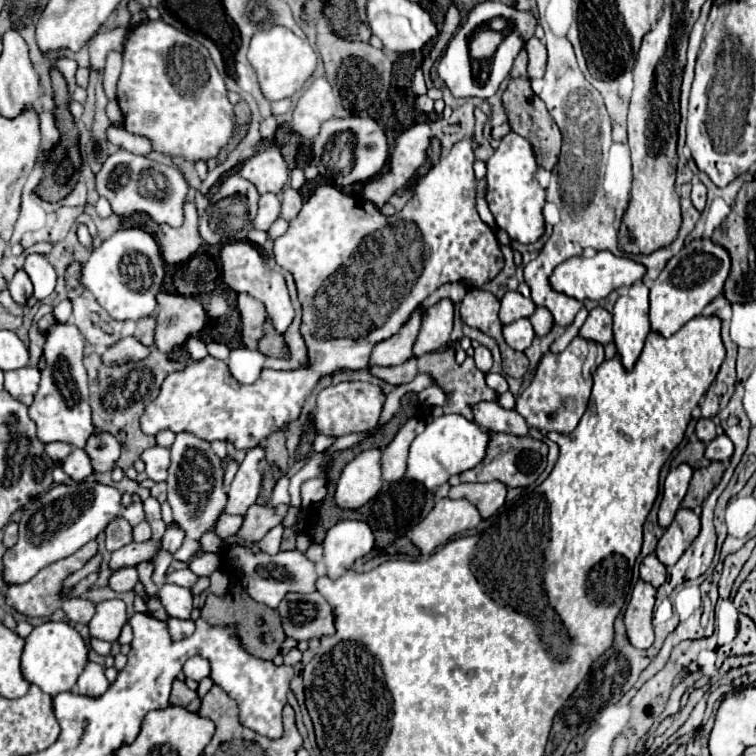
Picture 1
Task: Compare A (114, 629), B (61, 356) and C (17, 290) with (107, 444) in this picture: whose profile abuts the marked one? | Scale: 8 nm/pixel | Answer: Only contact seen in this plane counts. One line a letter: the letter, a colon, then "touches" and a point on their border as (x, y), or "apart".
A: apart
B: touches (87, 438)
C: apart

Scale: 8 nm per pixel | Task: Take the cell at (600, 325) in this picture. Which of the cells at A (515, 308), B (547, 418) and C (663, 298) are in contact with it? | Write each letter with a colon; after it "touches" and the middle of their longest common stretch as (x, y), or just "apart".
A: apart
B: touches (591, 340)
C: apart

